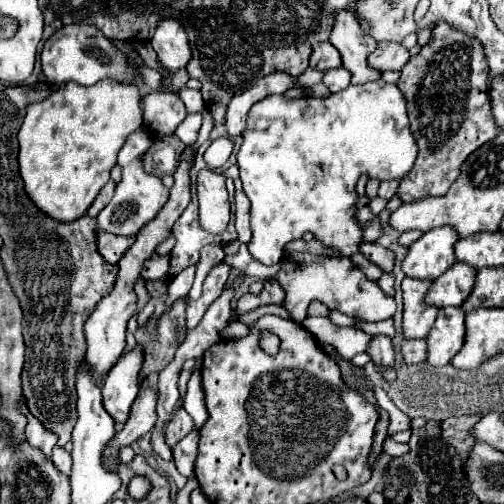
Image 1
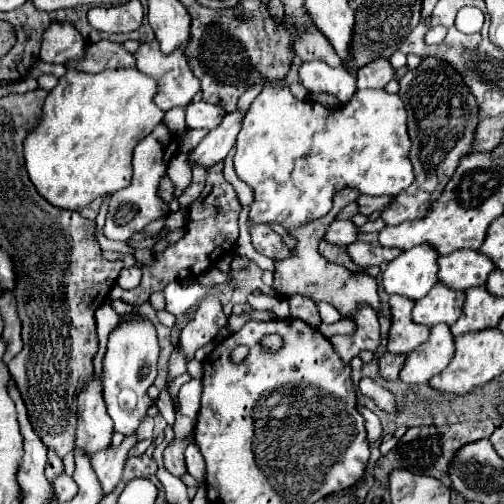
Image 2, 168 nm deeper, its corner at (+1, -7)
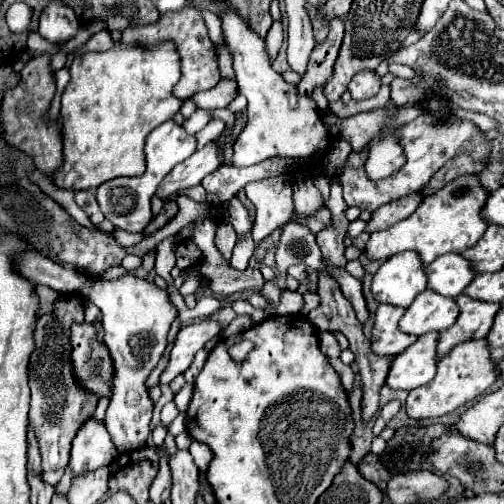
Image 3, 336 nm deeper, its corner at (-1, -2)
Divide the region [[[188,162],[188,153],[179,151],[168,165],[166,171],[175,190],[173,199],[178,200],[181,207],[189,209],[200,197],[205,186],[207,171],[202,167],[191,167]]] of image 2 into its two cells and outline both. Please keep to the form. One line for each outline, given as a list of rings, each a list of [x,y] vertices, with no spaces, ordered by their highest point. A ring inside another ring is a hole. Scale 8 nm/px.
[[[179,151],[168,165],[166,171],[175,190],[173,191],[173,199],[178,200],[181,194],[188,188],[192,181],[193,169],[188,162],[188,153]]]
[[[193,167],[192,181],[188,188],[181,194],[178,202],[184,209],[189,209],[189,206],[193,204],[200,197],[200,193],[205,186],[205,179],[207,176],[207,171],[202,169],[202,167]]]

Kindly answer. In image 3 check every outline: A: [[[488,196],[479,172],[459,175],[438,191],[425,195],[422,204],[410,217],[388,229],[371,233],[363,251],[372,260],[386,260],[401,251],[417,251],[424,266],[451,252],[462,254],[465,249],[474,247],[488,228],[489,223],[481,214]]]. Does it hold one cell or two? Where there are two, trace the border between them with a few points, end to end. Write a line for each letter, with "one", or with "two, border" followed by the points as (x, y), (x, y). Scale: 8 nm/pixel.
A: one

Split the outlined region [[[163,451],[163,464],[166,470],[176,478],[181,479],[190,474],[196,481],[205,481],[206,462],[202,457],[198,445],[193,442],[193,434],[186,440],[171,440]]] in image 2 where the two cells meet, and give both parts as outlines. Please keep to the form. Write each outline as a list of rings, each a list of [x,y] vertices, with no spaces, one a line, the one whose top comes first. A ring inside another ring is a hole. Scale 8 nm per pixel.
[[[193,434],[186,440],[174,441],[174,439],[169,442],[163,451],[163,464],[166,470],[173,474],[176,478],[181,479],[182,476],[188,474],[185,460],[185,450],[188,444],[193,442]]]
[[[196,443],[188,444],[185,450],[185,460],[188,474],[193,476],[196,481],[205,481],[207,466]]]

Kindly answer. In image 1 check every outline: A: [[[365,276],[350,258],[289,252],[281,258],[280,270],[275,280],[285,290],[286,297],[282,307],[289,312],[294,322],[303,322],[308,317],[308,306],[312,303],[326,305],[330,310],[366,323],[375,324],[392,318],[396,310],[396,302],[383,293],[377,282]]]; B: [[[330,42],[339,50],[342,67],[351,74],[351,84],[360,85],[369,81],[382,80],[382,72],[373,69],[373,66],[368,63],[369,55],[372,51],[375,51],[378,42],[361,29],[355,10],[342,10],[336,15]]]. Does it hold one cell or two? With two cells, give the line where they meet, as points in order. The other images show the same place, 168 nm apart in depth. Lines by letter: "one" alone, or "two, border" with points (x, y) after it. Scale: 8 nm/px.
A: one
B: one

